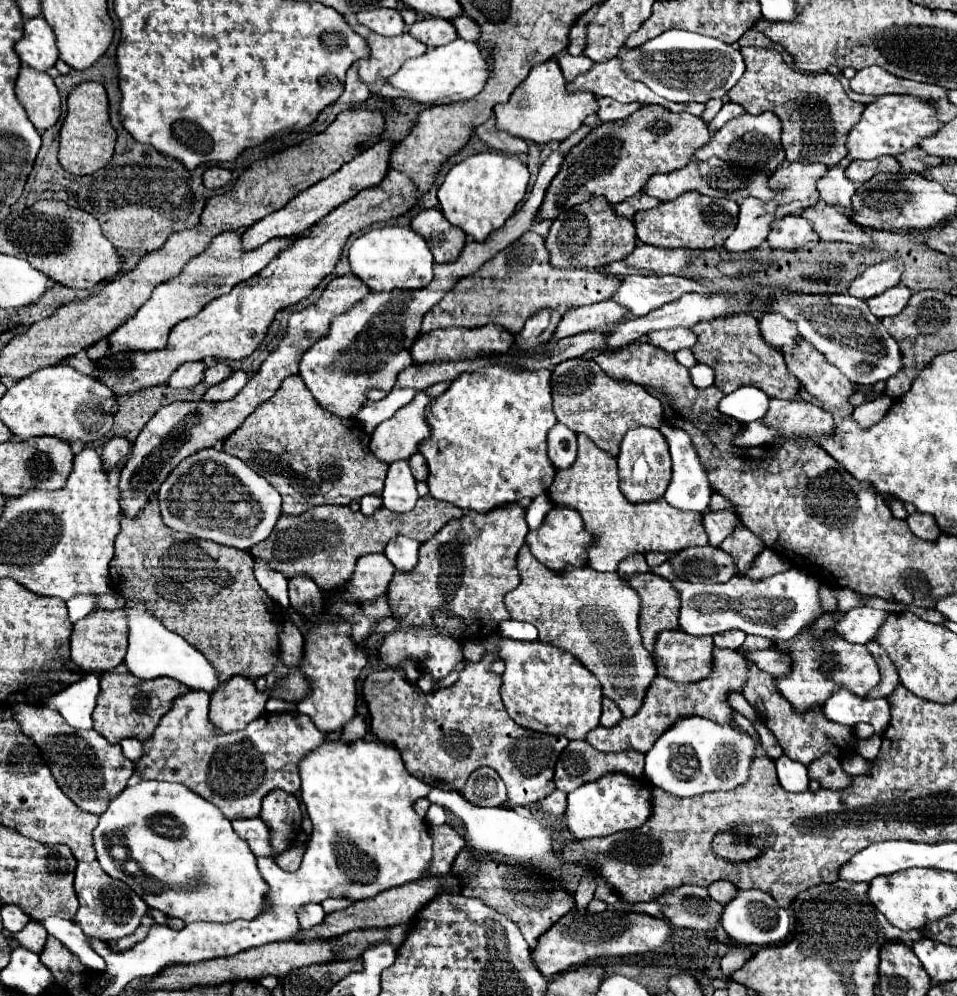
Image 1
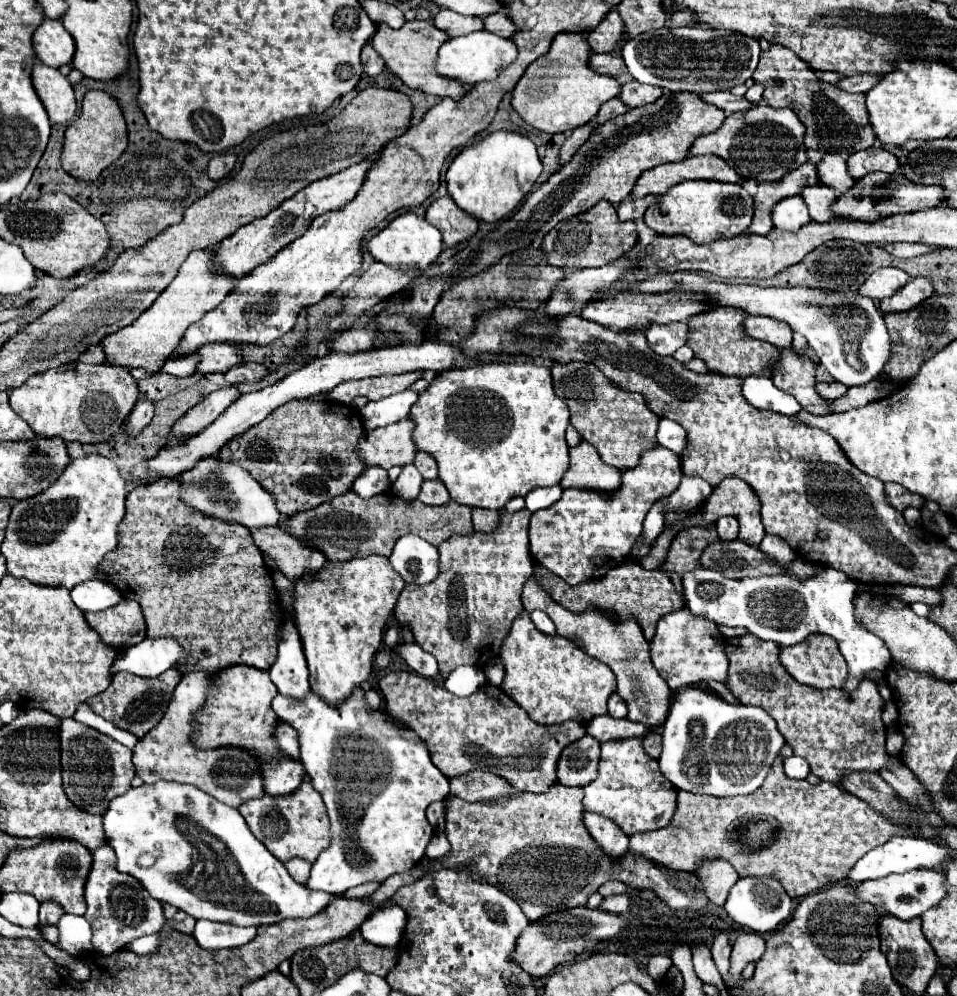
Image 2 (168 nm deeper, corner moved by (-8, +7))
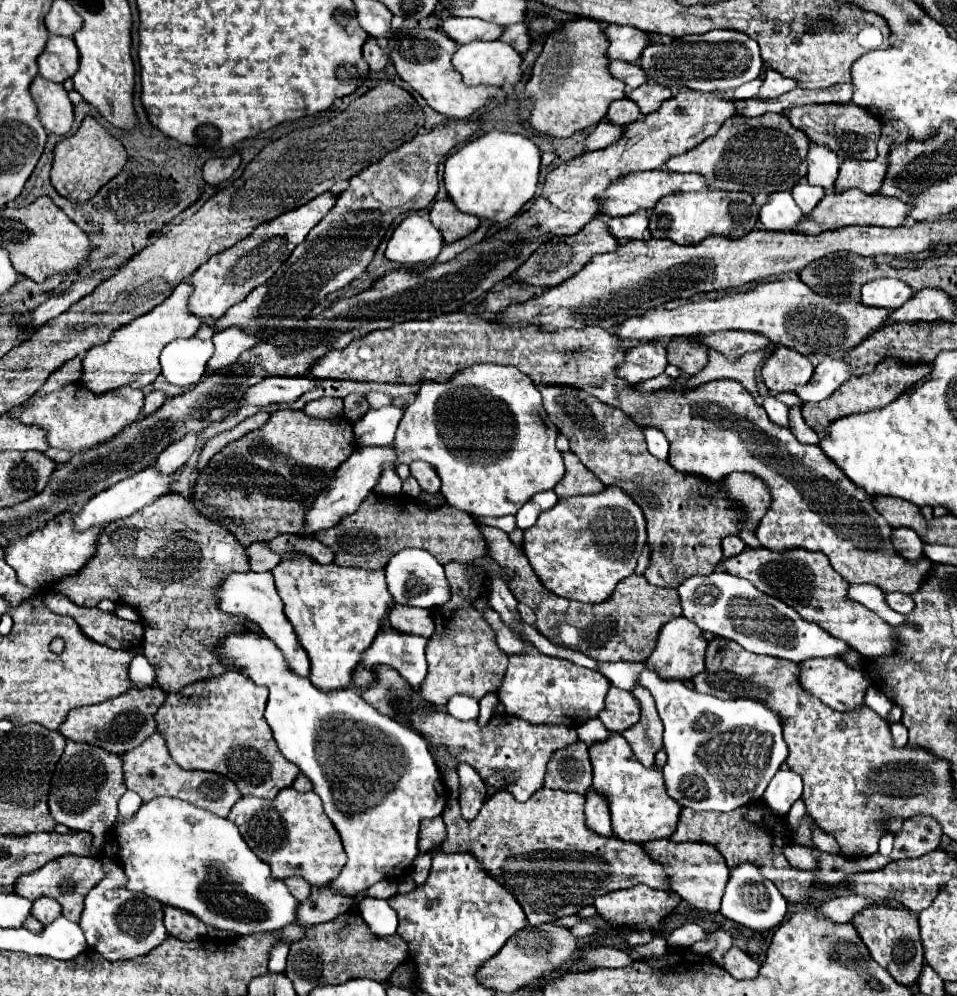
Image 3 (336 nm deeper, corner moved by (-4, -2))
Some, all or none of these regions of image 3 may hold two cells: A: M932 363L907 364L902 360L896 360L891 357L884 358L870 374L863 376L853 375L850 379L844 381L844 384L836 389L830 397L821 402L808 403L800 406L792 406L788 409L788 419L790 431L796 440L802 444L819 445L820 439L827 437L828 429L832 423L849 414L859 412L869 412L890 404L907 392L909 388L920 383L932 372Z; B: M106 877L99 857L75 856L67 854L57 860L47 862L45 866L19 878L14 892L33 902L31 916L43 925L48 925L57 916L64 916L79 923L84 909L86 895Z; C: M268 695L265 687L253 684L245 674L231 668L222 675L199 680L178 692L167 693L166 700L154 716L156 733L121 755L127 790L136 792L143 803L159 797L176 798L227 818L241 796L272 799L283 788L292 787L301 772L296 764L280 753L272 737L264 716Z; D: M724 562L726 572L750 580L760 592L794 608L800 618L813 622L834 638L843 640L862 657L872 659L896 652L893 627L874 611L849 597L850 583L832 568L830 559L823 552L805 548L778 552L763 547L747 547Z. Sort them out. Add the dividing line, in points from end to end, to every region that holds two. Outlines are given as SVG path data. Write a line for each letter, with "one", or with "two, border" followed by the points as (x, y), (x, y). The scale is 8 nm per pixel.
A: two, border (801, 407), (801, 416), (821, 438)
B: two, border (33, 903), (41, 895), (51, 897), (61, 906), (61, 914)
C: two, border (156, 733), (163, 738), (176, 764), (184, 769), (219, 773), (227, 777), (241, 795)
D: one

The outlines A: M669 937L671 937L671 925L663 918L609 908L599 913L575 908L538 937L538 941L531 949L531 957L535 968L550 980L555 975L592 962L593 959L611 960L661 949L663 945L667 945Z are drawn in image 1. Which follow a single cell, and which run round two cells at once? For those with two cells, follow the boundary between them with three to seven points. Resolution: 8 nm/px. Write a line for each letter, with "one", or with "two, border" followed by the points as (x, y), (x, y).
A: one

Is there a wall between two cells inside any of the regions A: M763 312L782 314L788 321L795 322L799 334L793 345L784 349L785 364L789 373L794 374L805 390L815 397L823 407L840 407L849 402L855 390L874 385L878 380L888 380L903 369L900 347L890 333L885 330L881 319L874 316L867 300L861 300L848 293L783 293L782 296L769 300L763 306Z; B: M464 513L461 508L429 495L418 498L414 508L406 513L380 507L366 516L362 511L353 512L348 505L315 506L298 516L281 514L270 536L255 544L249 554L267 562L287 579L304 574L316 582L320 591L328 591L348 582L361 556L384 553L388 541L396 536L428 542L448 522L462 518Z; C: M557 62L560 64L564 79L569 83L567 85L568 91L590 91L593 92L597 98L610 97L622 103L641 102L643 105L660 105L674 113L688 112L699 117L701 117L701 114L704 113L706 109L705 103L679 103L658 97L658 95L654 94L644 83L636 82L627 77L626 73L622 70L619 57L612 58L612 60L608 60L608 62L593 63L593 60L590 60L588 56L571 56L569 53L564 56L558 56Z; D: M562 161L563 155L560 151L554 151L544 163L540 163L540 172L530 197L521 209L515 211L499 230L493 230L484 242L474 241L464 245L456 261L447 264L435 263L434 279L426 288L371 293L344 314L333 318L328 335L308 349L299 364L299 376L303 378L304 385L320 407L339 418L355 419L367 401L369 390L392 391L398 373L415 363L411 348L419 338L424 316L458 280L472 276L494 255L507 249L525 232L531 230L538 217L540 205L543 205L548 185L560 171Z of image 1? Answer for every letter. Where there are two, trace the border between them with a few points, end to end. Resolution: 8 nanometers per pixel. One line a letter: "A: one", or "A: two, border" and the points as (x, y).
A: two, border (797, 338), (808, 341), (856, 389)
B: one
C: two, border (593, 63), (587, 71), (579, 73), (568, 82)
D: one

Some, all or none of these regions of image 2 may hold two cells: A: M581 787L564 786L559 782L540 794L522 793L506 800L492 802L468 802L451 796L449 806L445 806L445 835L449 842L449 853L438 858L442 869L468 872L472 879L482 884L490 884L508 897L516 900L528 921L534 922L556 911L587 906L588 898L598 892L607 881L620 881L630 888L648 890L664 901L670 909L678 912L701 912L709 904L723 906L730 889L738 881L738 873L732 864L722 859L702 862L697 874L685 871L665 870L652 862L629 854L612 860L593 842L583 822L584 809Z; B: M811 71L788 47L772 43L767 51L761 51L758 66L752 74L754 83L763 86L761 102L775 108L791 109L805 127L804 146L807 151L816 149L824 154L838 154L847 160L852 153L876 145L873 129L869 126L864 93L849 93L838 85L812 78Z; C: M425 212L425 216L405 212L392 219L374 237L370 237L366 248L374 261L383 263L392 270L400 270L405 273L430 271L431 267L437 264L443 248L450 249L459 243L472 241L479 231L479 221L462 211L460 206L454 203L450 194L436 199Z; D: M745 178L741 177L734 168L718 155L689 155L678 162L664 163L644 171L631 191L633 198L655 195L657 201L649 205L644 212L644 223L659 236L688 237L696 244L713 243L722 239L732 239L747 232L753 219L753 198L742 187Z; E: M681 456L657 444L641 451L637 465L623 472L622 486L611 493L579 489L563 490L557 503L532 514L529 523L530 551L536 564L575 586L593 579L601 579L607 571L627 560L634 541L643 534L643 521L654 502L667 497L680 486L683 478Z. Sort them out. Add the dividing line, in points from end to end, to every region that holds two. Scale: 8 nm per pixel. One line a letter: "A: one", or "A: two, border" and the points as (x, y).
A: two, border (697, 874), (701, 887), (711, 903)
B: one
C: two, border (425, 216), (439, 231), (443, 247)
D: two, border (740, 184), (715, 180), (689, 179), (678, 182), (664, 194), (656, 196)
E: one

